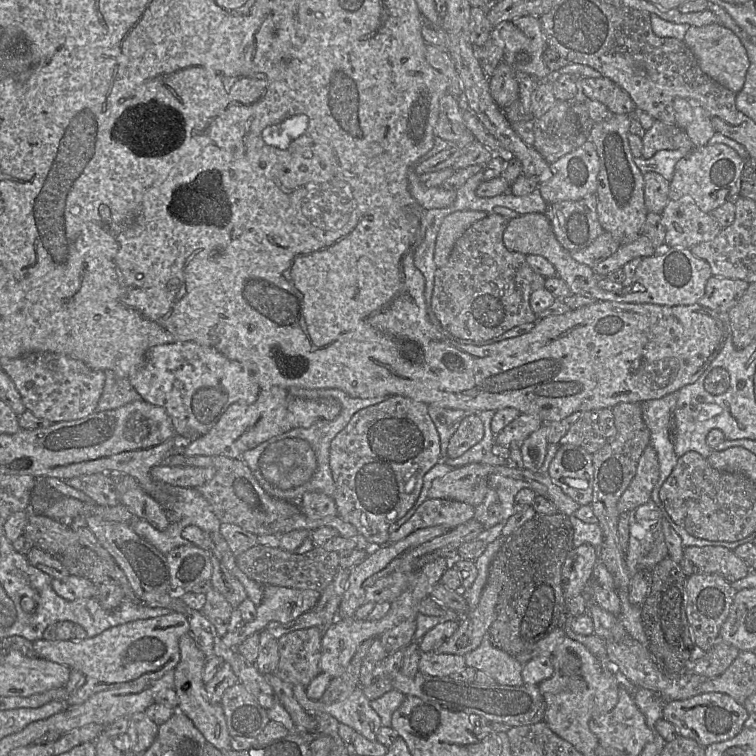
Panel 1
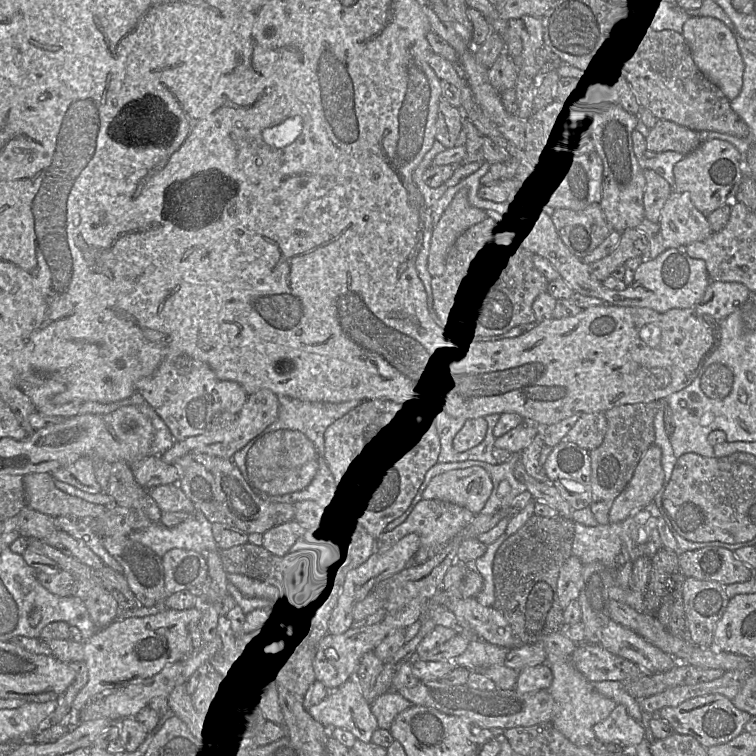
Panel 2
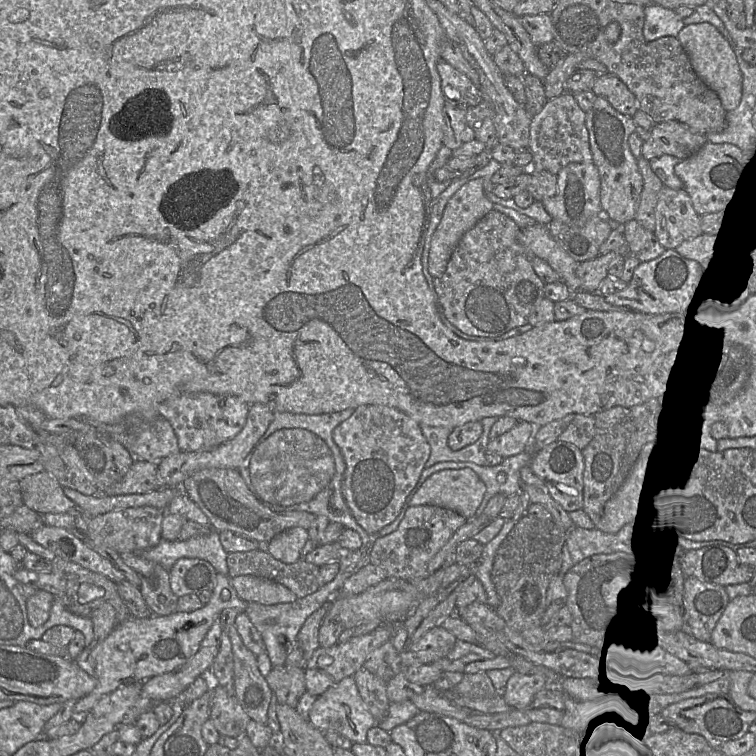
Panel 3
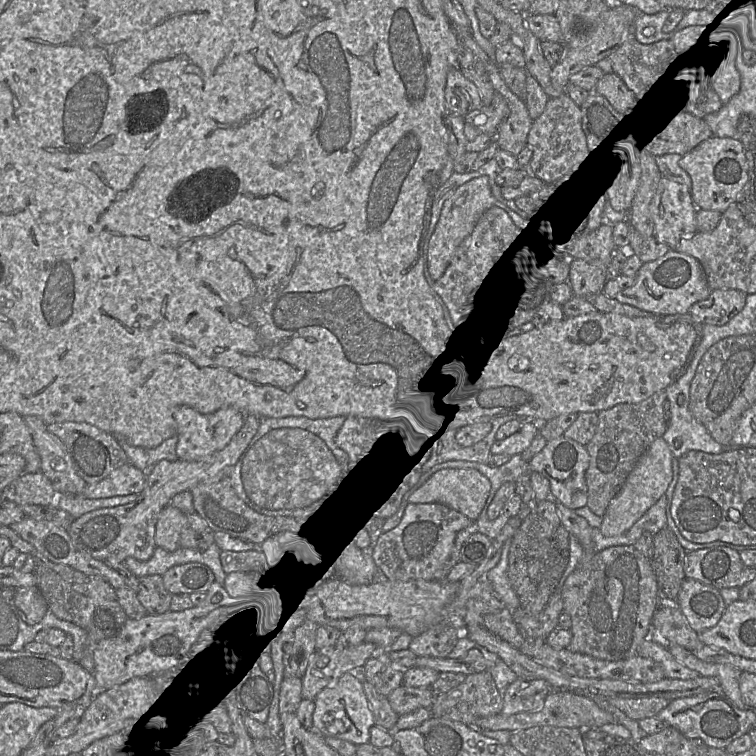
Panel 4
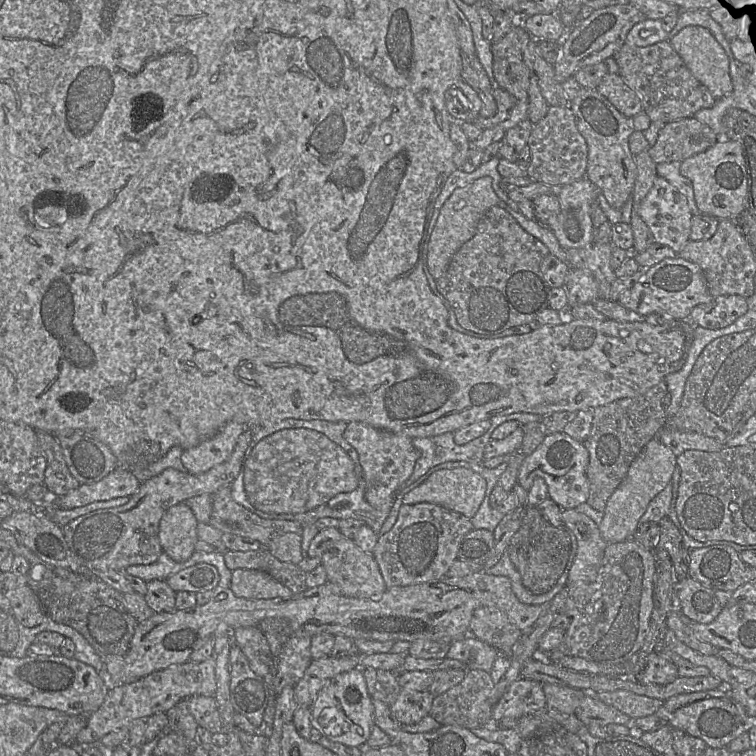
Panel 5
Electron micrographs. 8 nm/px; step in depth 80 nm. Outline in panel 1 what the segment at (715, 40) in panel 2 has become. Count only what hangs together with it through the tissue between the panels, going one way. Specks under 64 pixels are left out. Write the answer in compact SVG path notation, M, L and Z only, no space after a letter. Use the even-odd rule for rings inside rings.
M721 24L689 26L683 41L707 76L736 94L743 88L749 58L740 39L731 30Z

